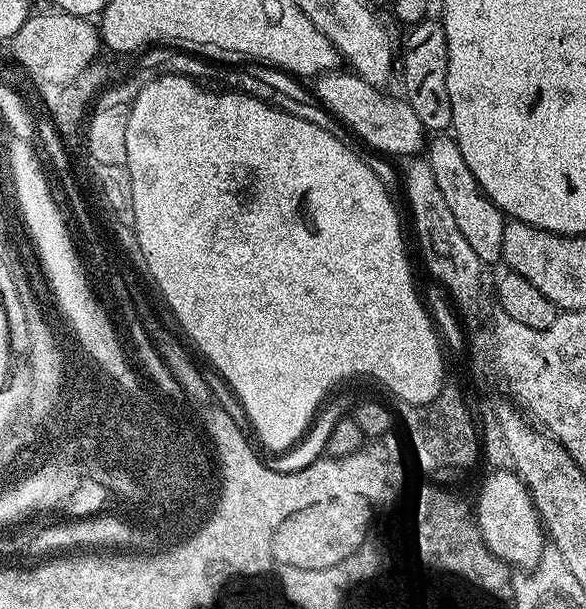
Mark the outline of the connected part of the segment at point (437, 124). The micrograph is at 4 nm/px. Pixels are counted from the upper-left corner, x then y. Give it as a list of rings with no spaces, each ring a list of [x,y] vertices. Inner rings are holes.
[[[428,17],[410,28],[403,43],[403,91],[407,104],[417,113],[423,130],[443,133],[453,121],[453,105],[449,101],[449,49],[445,29],[438,18]]]

